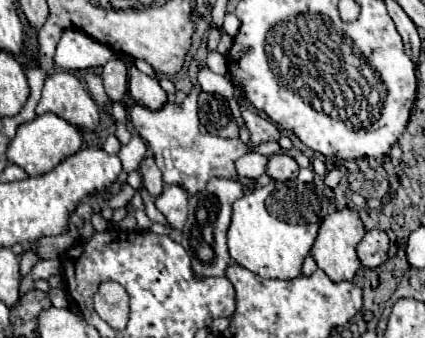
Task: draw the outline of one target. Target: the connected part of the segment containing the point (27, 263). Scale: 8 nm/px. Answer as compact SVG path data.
M33 248L25 250L23 256L21 256L21 270L19 270L19 272L21 272L21 278L25 278L27 274L31 274L31 268L33 268L39 260L41 260L41 258L37 256L37 252L35 252Z

